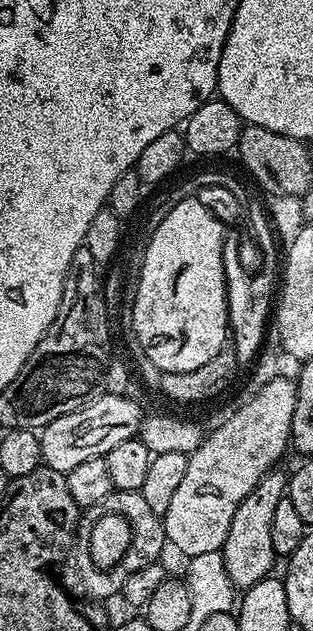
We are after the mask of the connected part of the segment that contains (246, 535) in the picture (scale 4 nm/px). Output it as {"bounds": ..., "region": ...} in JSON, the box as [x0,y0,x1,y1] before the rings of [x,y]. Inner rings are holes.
{"bounds":[222,470,289,590],"region":[[[273,470],[265,474],[242,498],[238,510],[234,510],[234,522],[230,522],[230,530],[226,534],[226,542],[222,549],[226,574],[230,574],[230,582],[237,590],[243,590],[262,582],[273,571],[272,567],[278,563],[274,550],[274,541],[270,539],[270,526],[274,519],[274,509],[278,502],[286,499],[289,473]]]}

